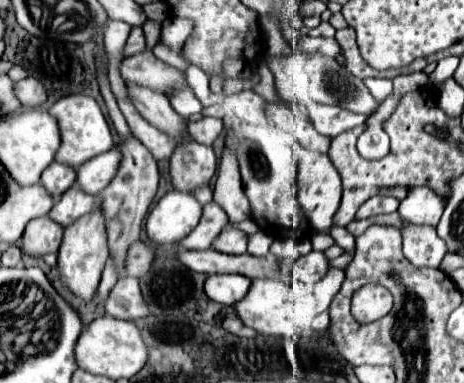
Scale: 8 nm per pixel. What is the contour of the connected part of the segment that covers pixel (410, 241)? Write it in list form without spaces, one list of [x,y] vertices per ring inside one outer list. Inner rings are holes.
[[[403,222],[403,254],[413,266],[439,268],[447,246],[431,226]]]

